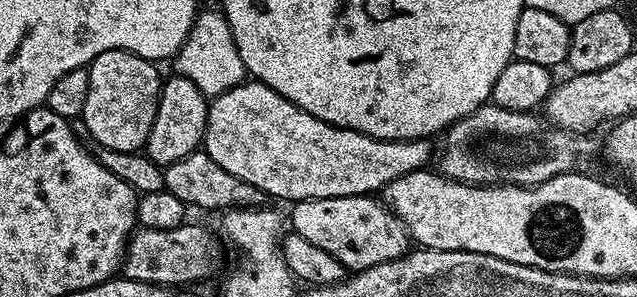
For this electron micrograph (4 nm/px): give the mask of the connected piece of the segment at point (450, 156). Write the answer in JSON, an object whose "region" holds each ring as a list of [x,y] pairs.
{"region":[[[493,105],[478,107],[468,117],[446,128],[441,139],[437,170],[449,179],[475,183],[478,187],[535,187],[576,167],[574,154],[578,143],[574,139],[577,138],[571,132],[558,130],[538,113]]]}

